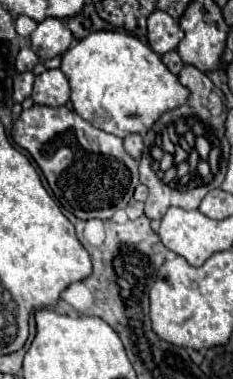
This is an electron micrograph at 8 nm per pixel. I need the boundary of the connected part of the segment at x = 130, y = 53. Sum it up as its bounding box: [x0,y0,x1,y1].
[60,32,188,138]

